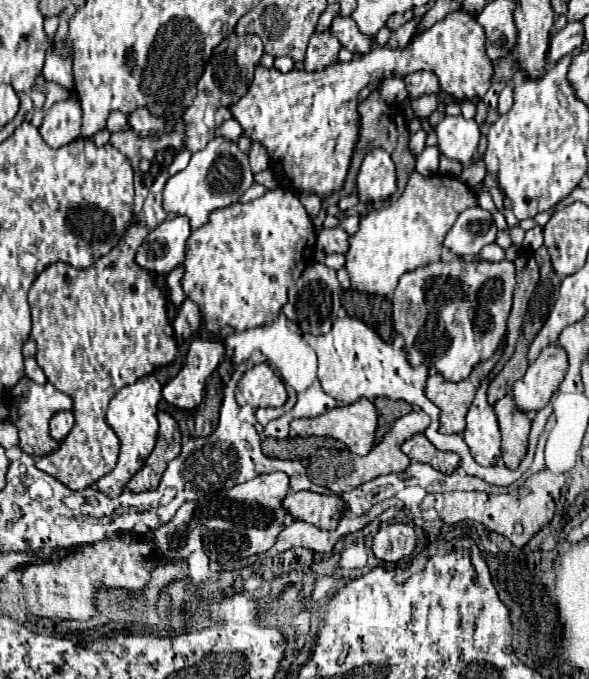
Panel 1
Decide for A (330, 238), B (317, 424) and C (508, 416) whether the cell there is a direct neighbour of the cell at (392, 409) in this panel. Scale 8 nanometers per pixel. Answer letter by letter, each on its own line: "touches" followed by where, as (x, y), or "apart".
A: apart
B: touches (377, 421)
C: apart

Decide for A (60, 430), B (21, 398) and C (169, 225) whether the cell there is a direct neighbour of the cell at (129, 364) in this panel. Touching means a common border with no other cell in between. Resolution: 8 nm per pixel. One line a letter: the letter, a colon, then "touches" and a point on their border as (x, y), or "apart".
A: touches (71, 427)
B: touches (63, 392)
C: touches (135, 253)

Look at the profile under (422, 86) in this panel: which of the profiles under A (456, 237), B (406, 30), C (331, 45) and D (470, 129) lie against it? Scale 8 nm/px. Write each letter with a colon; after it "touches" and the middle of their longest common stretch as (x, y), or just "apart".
A: apart
B: apart
C: apart
D: apart

